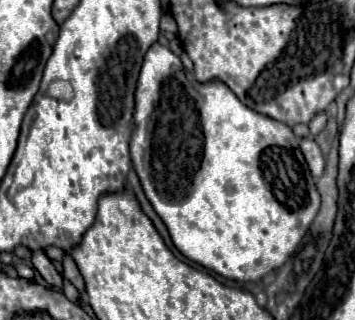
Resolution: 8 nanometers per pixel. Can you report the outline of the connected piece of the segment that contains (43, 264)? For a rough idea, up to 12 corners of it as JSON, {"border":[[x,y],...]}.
{"border":[[43,249],[33,251],[31,263],[49,285],[63,287],[51,259]]}

